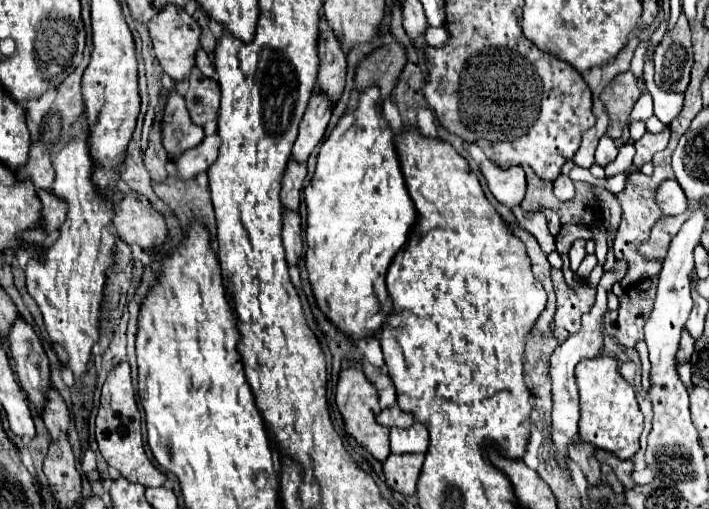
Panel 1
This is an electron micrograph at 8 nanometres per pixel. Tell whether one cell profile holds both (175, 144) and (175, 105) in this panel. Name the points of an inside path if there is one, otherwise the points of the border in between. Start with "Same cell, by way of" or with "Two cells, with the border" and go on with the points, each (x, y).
Same cell, by way of (177, 118)

